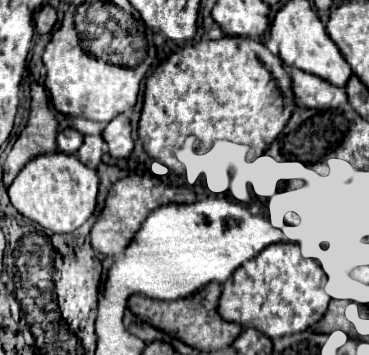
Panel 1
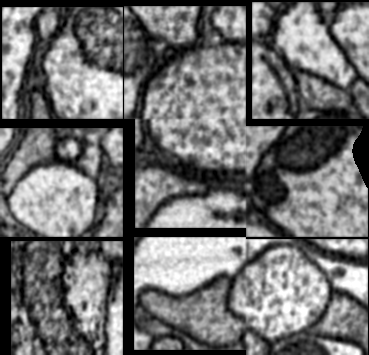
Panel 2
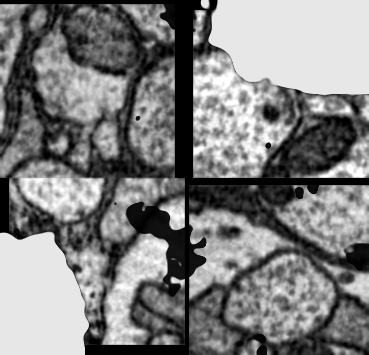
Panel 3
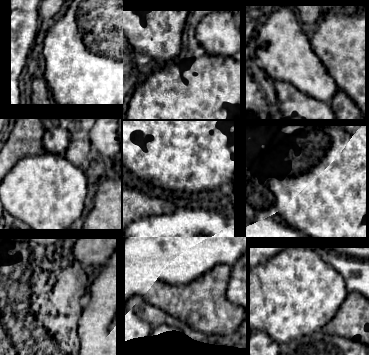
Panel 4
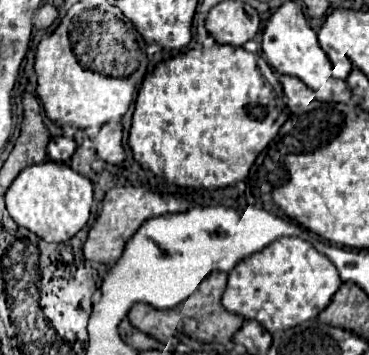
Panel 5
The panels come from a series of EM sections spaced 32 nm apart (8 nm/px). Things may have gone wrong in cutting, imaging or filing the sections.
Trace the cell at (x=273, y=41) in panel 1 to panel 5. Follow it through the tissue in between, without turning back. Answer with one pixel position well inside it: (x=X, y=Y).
(x=290, y=45)

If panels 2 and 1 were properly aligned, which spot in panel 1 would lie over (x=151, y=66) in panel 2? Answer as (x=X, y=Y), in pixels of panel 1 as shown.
(x=151, y=60)

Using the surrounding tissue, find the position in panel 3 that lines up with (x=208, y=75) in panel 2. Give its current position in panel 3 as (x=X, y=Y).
(x=216, y=78)

